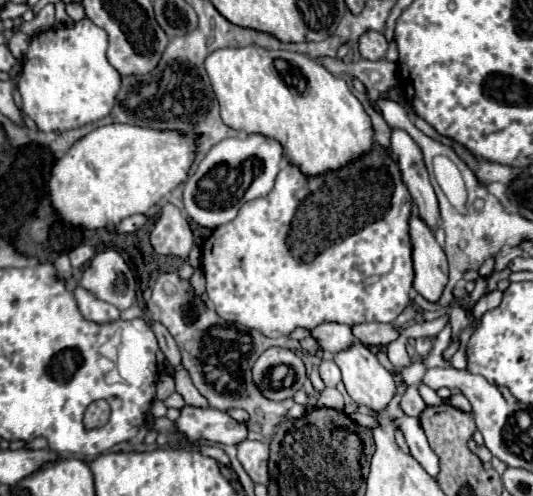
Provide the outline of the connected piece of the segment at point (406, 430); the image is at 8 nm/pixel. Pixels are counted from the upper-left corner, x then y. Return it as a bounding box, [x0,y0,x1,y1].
[394,416,438,476]

